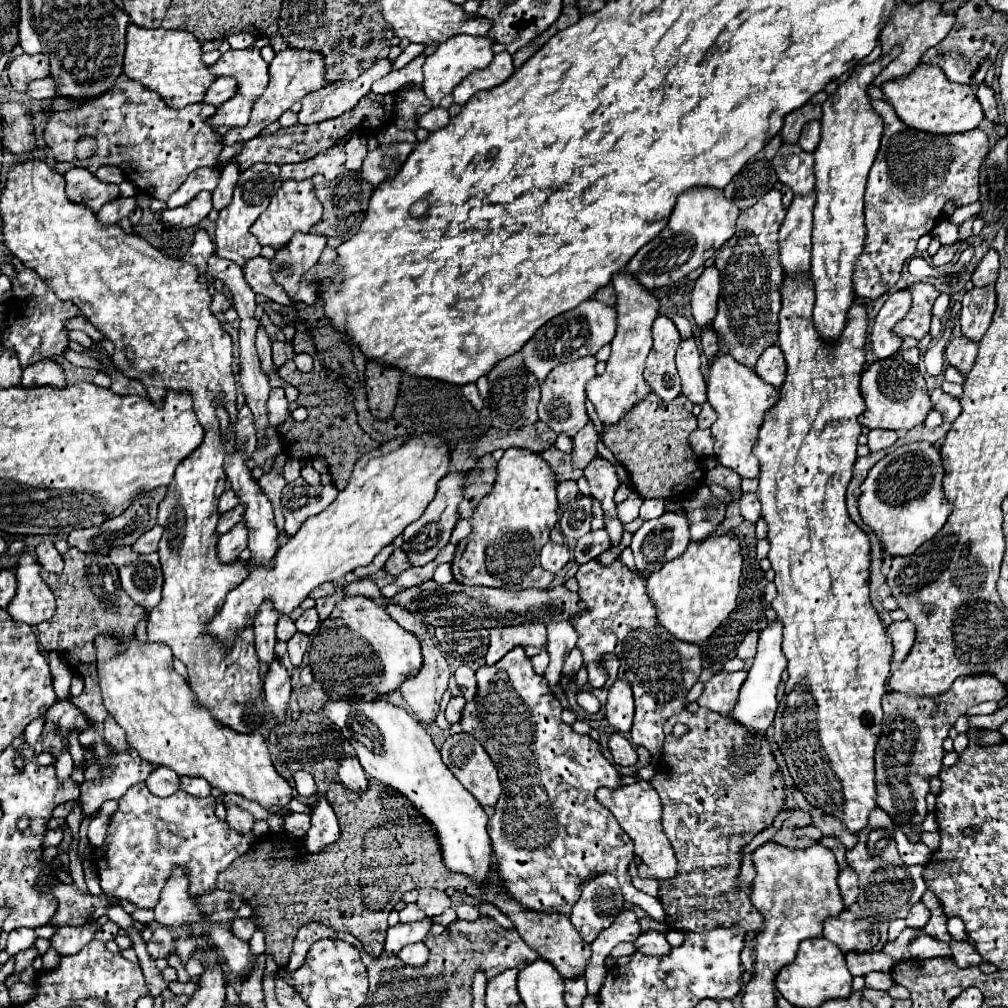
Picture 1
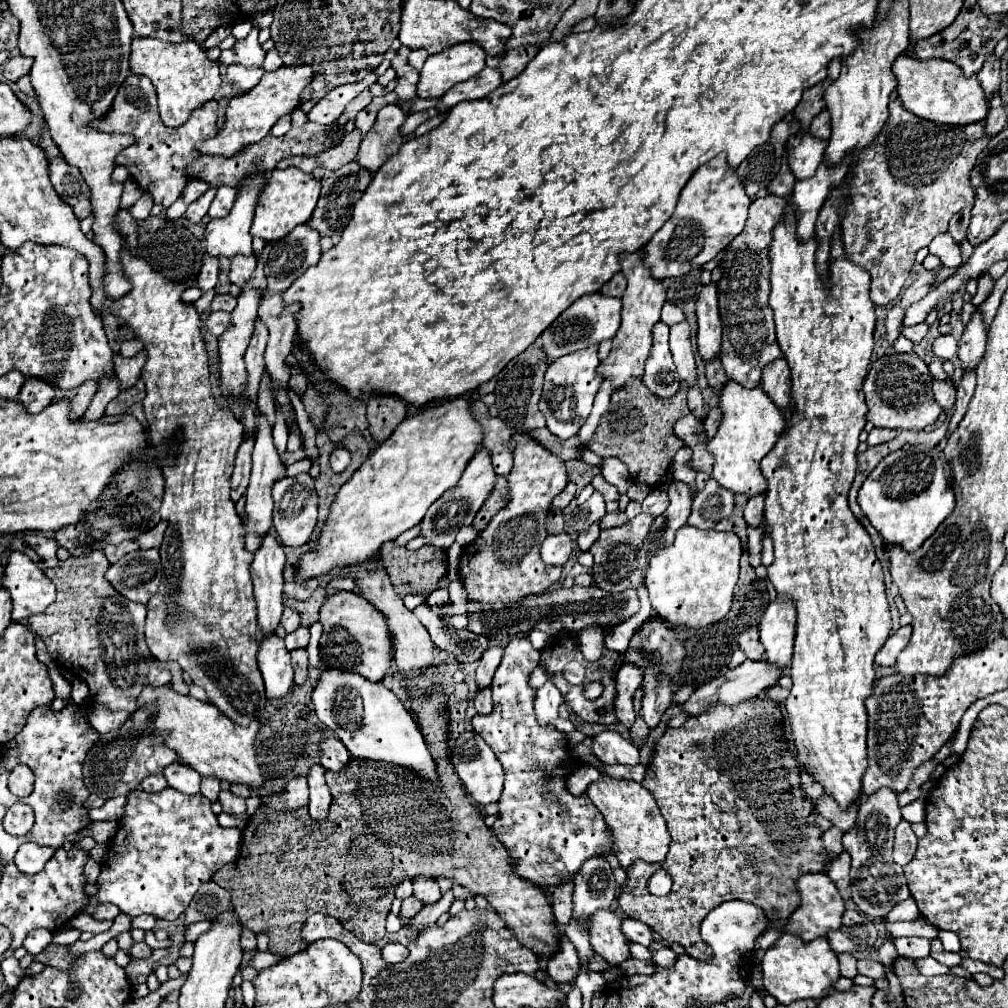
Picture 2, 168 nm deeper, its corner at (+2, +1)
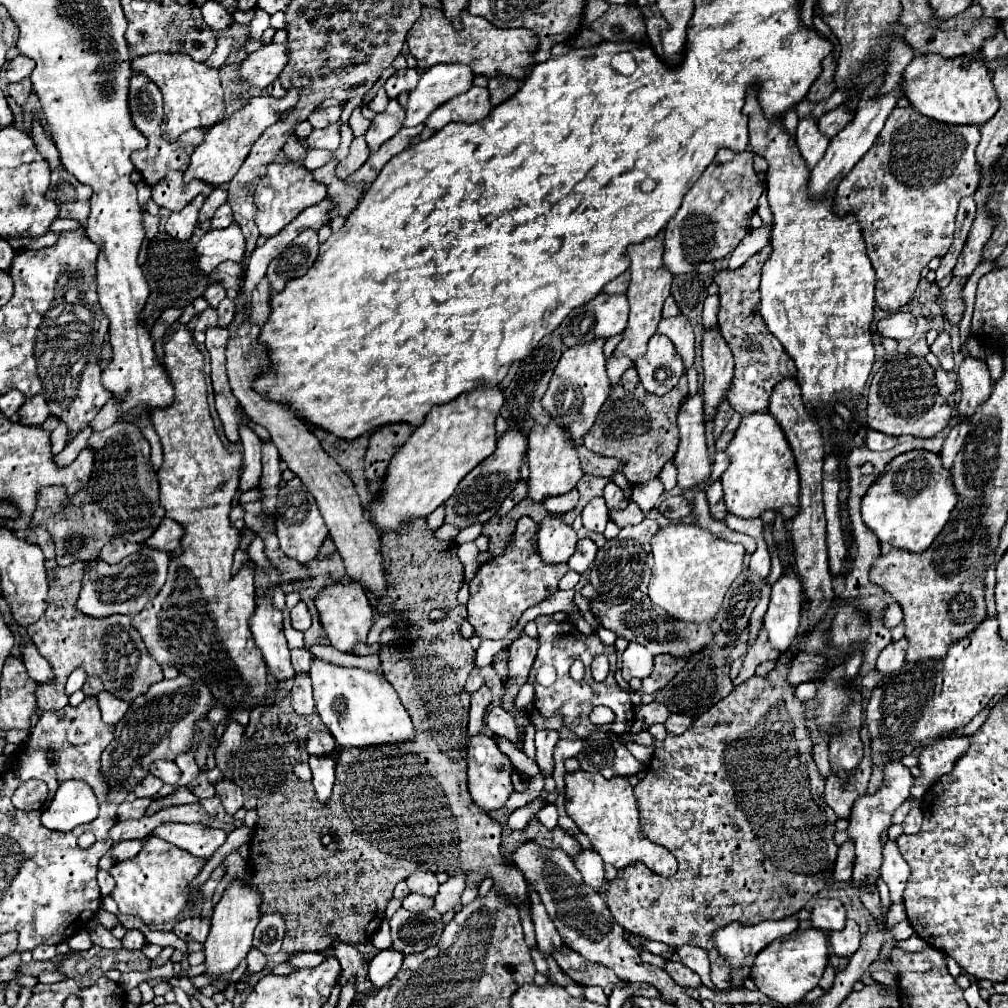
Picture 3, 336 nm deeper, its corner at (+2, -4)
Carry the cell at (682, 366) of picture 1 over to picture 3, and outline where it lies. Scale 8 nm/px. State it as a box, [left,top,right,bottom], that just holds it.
[657,315,695,371]

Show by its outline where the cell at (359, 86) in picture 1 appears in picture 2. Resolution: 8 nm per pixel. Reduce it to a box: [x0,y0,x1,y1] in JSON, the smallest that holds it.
[307,72,377,126]

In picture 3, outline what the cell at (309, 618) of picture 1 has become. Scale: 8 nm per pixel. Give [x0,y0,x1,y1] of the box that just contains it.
[291,649,311,673]

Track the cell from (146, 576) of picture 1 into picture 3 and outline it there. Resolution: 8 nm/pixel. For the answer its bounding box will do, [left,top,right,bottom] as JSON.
[77,545,169,617]

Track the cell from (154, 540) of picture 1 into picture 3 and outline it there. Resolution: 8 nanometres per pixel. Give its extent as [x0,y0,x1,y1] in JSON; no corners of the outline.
[145,519,183,553]

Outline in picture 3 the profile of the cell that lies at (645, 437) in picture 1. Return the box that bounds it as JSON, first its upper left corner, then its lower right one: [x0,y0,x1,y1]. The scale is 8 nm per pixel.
[583,367,685,485]

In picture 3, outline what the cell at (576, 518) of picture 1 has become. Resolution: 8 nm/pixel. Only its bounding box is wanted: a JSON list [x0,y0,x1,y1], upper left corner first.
[583,497,609,533]

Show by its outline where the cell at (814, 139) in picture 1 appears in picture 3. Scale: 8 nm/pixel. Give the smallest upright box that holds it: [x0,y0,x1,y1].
[819,105,853,139]

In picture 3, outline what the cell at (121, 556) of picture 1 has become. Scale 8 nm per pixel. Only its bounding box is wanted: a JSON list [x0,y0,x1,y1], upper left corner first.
[99,539,141,563]

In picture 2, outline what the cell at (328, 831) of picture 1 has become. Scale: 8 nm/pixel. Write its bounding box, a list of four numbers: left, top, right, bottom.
[307,764,331,820]

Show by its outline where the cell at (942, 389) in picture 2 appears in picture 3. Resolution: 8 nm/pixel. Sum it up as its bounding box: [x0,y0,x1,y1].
[935,369,957,399]

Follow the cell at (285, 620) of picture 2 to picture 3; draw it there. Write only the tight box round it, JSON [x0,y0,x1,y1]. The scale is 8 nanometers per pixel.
[291,601,311,631]

